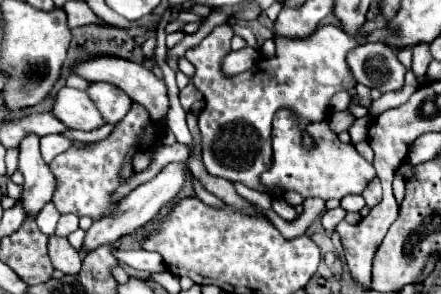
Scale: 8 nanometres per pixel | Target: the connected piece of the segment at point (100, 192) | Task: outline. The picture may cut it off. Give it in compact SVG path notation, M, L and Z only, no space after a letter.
M132 104L132 110L116 126L112 136L92 144L88 150L70 148L70 152L56 156L50 164L50 170L56 178L56 190L52 198L56 210L60 214L90 216L94 222L106 216L106 212L112 212L116 208L116 204L112 204L112 194L124 182L118 174L124 164L126 152L132 144L136 144L138 148L150 148L156 142L156 134L162 134L162 128L154 120L150 120L146 108L142 108L140 104Z

